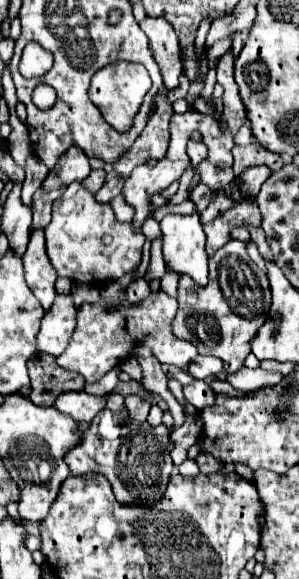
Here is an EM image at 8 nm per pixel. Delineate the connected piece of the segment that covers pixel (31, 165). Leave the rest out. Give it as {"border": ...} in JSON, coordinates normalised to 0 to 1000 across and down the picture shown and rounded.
{"border":[[[100,269],[87,276],[87,311],[74,318],[74,349],[87,356],[107,356],[107,339],[140,321],[161,297],[161,287],[147,287],[147,280],[134,280],[120,269]]]}

